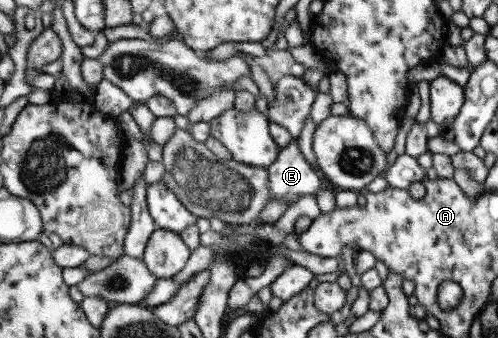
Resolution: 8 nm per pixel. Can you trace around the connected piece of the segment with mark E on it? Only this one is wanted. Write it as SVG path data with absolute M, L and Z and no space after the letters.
M297 138L281 148L277 161L268 167L271 189L269 201L282 199L292 205L303 195L316 197L320 193L322 179L312 166L303 154Z

